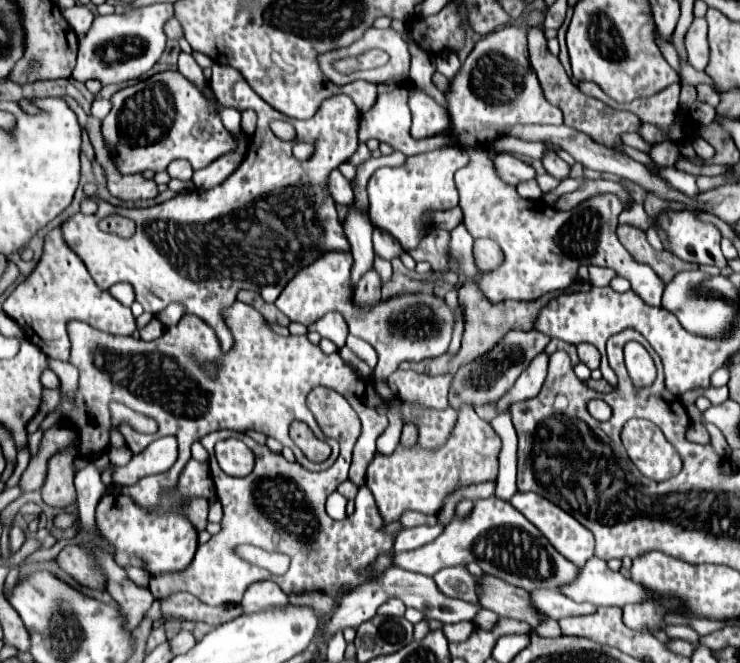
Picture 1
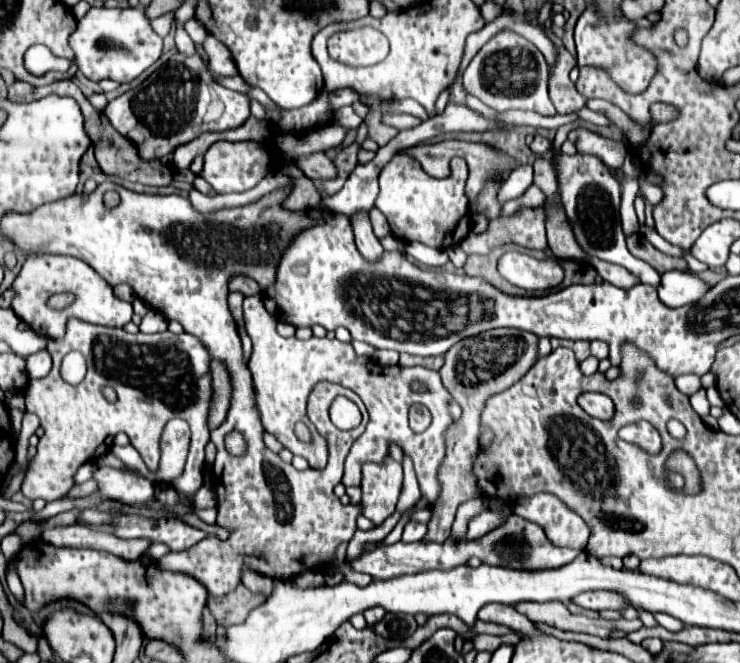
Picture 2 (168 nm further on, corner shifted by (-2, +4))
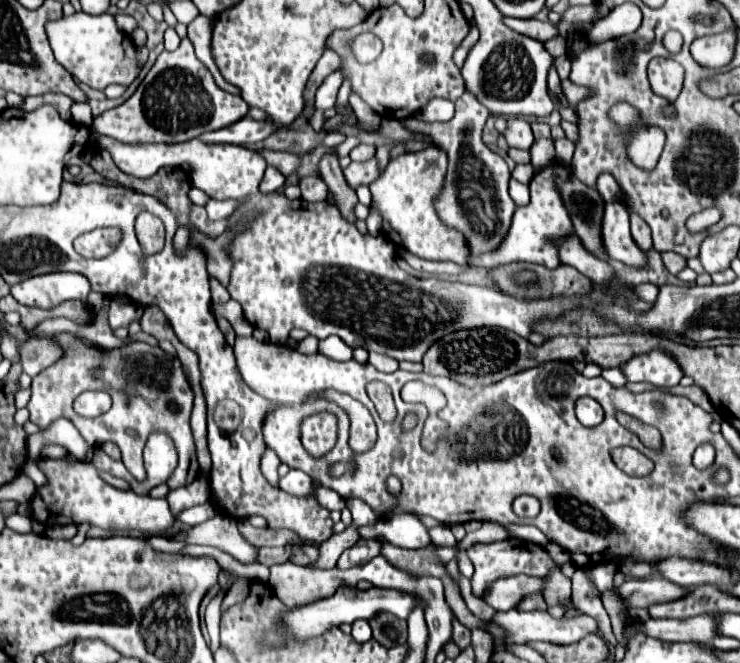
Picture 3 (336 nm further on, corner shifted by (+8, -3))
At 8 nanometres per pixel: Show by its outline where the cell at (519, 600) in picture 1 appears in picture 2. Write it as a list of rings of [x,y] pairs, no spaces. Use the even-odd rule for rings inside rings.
[[[522,601],[514,605],[514,609],[522,615],[526,615],[534,623],[546,623],[550,627],[562,629],[562,631],[576,631],[576,633],[590,633],[598,637],[608,637],[612,629],[622,629],[626,633],[636,631],[642,627],[640,619],[626,621],[606,621],[606,619],[588,619],[580,615],[572,615],[564,603],[550,601],[550,603],[536,603],[536,601]]]

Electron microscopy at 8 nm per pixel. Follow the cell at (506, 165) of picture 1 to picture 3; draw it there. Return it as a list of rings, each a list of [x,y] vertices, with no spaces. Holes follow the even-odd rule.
[[[376,158],[374,160],[368,160],[364,164],[358,164],[358,162],[352,162],[346,170],[344,170],[344,176],[350,184],[352,190],[356,190],[360,184],[364,186],[370,186],[376,178],[378,178],[378,168],[376,168]]]

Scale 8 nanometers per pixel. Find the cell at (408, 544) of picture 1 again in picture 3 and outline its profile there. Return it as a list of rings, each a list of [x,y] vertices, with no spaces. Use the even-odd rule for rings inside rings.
[[[414,514],[380,518],[372,526],[360,527],[359,534],[362,539],[374,538],[380,534],[386,536],[394,546],[410,548],[410,550],[426,548],[432,542],[428,528]]]

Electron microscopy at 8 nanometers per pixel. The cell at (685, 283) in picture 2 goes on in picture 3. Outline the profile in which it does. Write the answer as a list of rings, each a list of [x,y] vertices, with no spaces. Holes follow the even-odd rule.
[[[638,284],[638,286],[630,286],[628,288],[630,292],[636,292],[636,296],[640,296],[640,300],[646,300],[646,302],[656,302],[656,296],[658,296],[658,286],[656,284]]]

